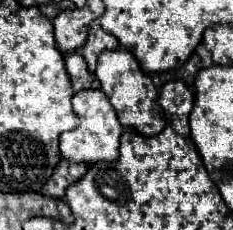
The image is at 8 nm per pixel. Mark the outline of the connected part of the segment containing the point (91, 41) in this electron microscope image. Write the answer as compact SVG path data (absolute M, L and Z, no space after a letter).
M95 21L95 23L91 23L89 39L87 39L85 47L81 49L81 55L85 57L85 61L87 61L87 65L89 65L89 71L95 73L95 65L97 65L99 53L103 53L103 51L113 51L113 49L117 49L117 47L119 47L119 41L117 41L115 37L107 35L107 33L101 29L101 25Z

